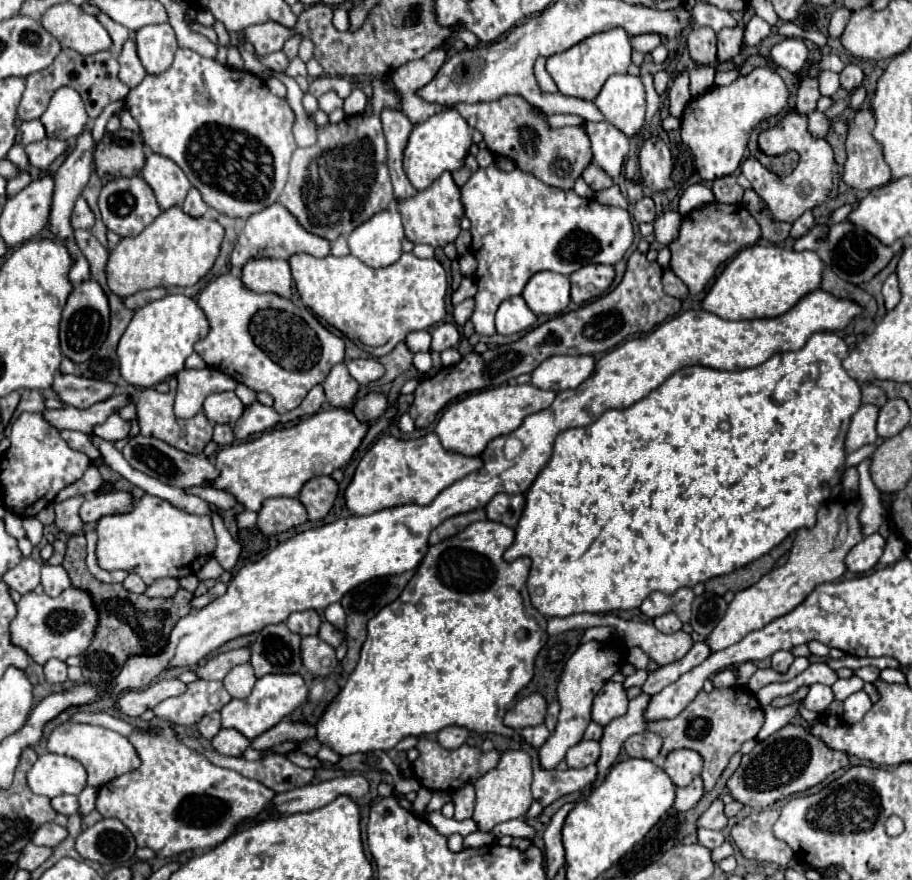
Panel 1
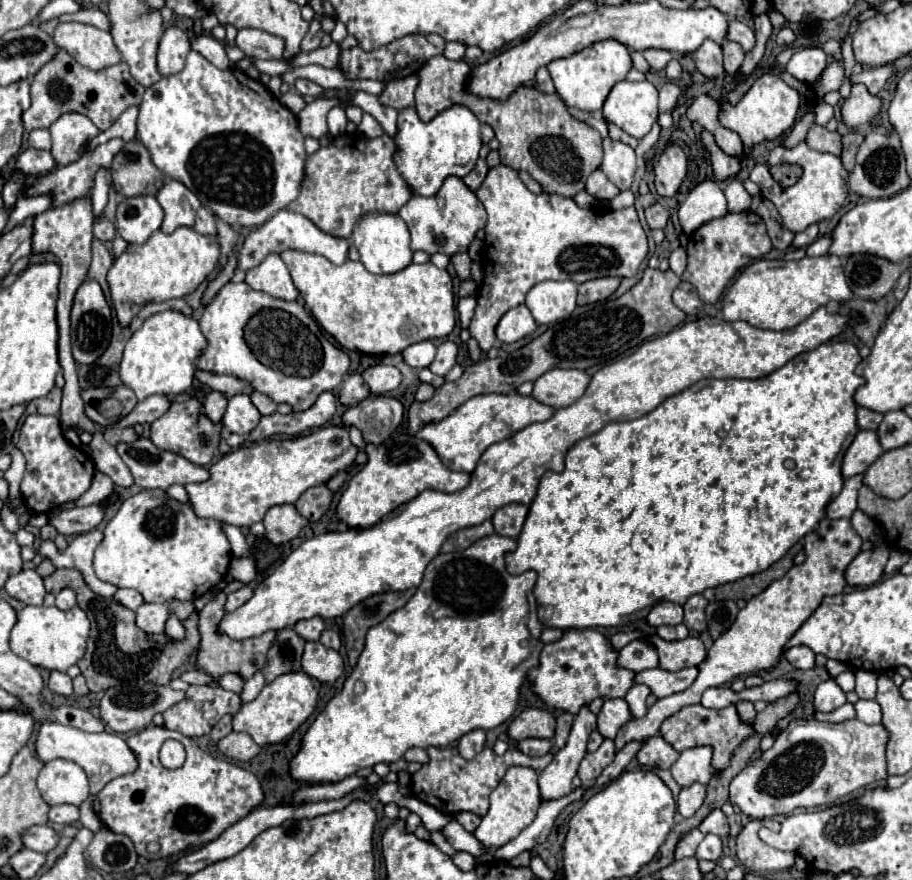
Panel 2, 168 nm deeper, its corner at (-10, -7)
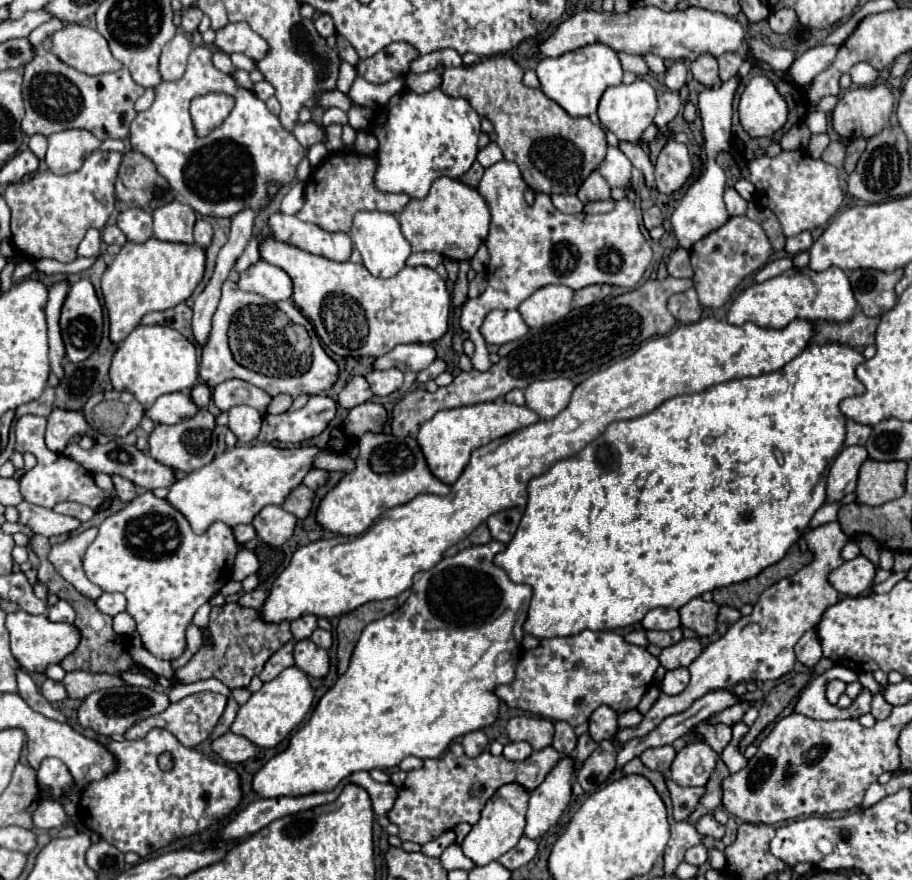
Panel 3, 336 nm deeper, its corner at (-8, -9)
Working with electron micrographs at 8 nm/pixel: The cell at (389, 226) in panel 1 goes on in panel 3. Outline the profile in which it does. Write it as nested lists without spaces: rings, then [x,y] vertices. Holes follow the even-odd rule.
[[[359,212],[353,218],[353,228],[351,228],[351,240],[355,248],[363,256],[363,266],[379,278],[391,278],[399,270],[405,268],[405,260],[411,254],[411,246],[401,234],[399,222],[393,214],[387,212]]]

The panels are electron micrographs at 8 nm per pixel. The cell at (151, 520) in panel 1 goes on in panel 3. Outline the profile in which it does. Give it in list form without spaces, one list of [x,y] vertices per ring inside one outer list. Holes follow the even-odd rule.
[[[145,492],[127,502],[119,512],[109,516],[101,526],[97,538],[85,552],[85,574],[87,578],[103,588],[103,592],[121,592],[127,598],[127,612],[137,622],[143,646],[157,658],[175,660],[185,648],[185,630],[191,624],[195,610],[209,602],[225,582],[231,580],[233,560],[239,544],[233,530],[223,522],[213,522],[207,532],[195,534],[187,518],[171,506],[171,502],[157,498],[153,492]]]

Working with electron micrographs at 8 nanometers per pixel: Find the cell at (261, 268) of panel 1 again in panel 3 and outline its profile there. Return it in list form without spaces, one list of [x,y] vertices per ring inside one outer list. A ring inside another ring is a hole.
[[[259,260],[255,266],[241,272],[241,278],[237,284],[241,290],[261,294],[273,302],[291,300],[291,294],[293,294],[293,282],[289,274],[265,260]]]

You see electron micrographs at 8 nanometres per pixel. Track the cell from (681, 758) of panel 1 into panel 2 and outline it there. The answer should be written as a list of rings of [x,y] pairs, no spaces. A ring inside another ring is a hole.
[[[695,746],[677,758],[677,762],[671,766],[671,774],[679,786],[691,786],[695,782],[707,784],[713,776],[711,768],[711,756],[713,748],[709,746]]]

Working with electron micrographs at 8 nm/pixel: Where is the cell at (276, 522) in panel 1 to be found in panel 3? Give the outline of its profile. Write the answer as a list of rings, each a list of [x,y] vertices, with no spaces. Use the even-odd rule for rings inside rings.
[[[265,506],[253,520],[257,536],[269,546],[283,546],[295,530],[297,518],[281,506]]]

